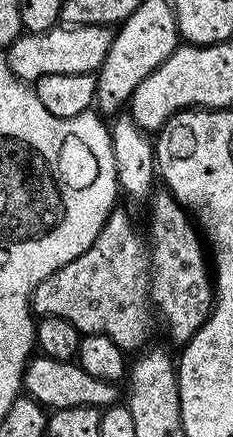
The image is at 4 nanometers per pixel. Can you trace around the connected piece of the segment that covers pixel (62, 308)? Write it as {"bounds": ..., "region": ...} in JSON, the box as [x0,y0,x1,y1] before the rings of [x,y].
{"bounds":[30,190,214,354],"region":[[[160,190],[151,197],[152,209],[148,212],[148,244],[136,224],[121,210],[113,210],[106,218],[98,238],[78,258],[66,262],[52,276],[48,276],[32,292],[30,308],[37,317],[66,318],[81,334],[102,334],[114,342],[125,354],[136,354],[149,343],[156,312],[168,327],[168,336],[177,346],[194,338],[196,331],[208,321],[214,303],[214,276],[206,255],[206,244],[194,223],[172,193]]]}

